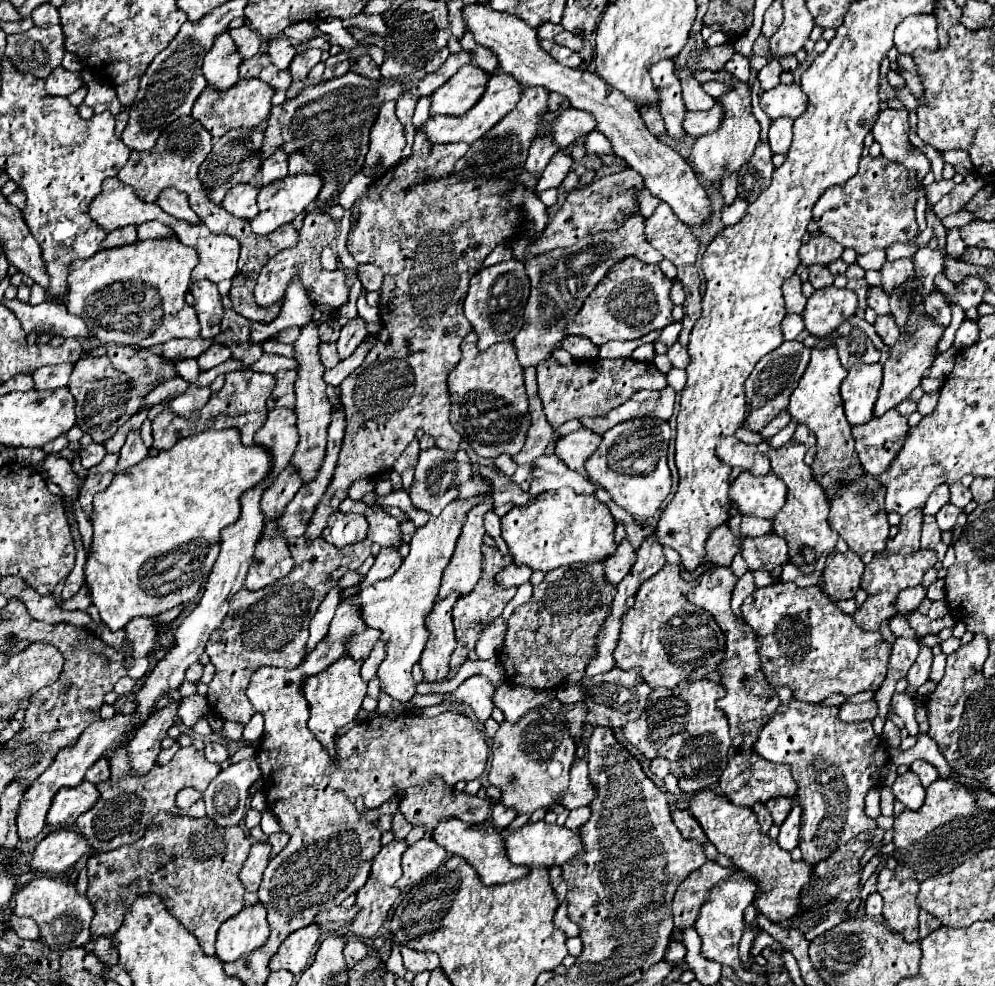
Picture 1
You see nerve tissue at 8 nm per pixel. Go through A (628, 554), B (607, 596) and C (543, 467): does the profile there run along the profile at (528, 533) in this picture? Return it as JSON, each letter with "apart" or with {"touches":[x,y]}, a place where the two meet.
{"A":{"touches":[612,552]},"B":{"touches":[575,563]},"C":{"touches":[560,488]}}

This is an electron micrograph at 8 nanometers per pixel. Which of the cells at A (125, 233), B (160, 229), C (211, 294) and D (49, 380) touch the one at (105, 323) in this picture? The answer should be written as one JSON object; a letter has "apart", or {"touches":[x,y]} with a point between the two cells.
{"A":{"touches":[119,246]},"B":{"touches":[156,238]},"C":{"touches":[198,319]},"D":"apart"}

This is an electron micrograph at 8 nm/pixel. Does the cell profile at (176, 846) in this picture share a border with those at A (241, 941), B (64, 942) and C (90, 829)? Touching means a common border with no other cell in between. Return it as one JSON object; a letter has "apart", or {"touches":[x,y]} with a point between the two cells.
{"A":{"touches":[220,926]},"B":{"touches":[92,919]},"C":{"touches":[143,833]}}

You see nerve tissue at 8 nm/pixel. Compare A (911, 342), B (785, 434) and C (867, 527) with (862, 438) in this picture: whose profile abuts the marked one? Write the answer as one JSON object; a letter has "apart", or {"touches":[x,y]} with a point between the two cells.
{"A":{"touches":[885,413]},"B":"apart","C":{"touches":[870,474]}}

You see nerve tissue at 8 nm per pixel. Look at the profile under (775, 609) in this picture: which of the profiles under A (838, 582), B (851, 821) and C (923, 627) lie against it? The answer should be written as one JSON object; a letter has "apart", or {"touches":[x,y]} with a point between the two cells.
{"A":{"touches":[828,596]},"B":{"touches":[805,701]},"C":"apart"}

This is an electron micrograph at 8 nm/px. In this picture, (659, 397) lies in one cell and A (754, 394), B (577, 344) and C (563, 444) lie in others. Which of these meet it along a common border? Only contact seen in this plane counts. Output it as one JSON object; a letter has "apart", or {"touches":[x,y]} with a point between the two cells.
{"A":"apart","B":"apart","C":{"touches":[592,431]}}

